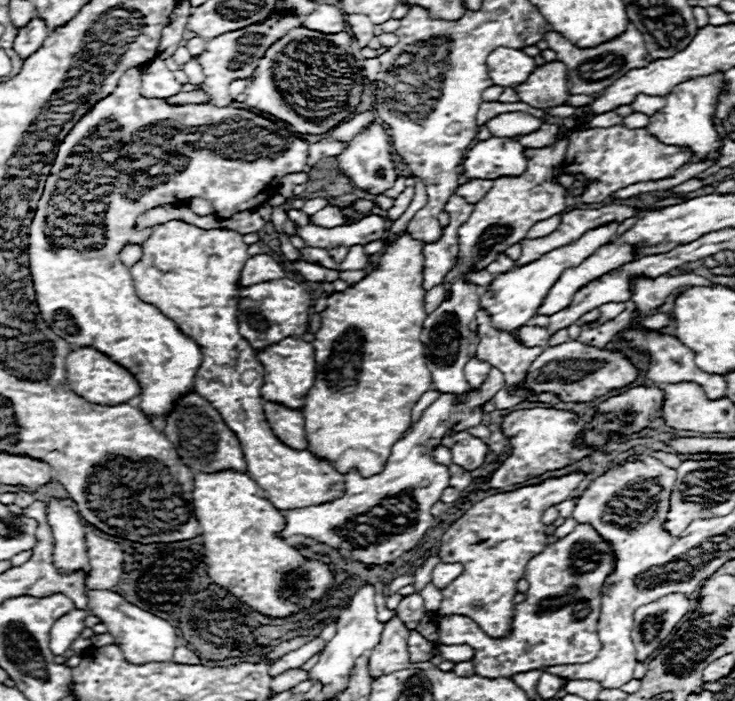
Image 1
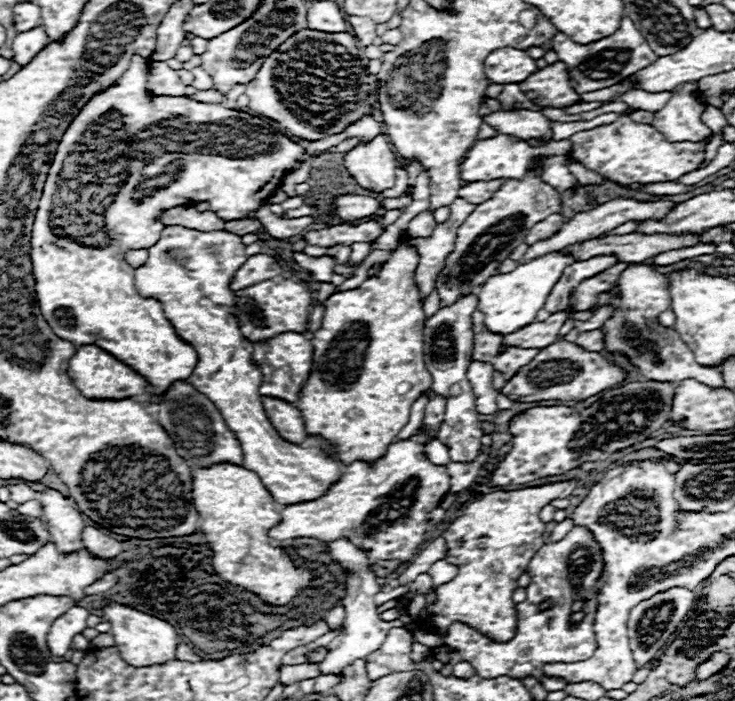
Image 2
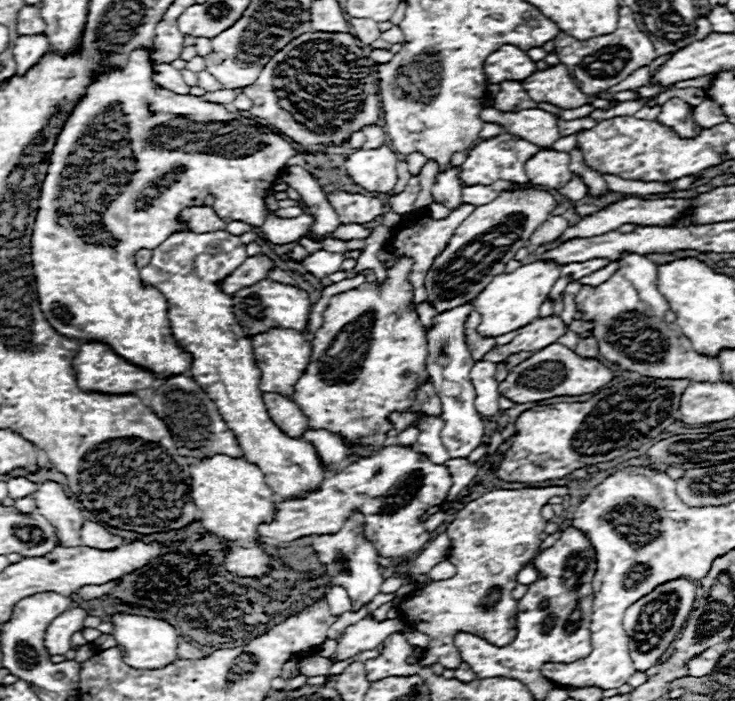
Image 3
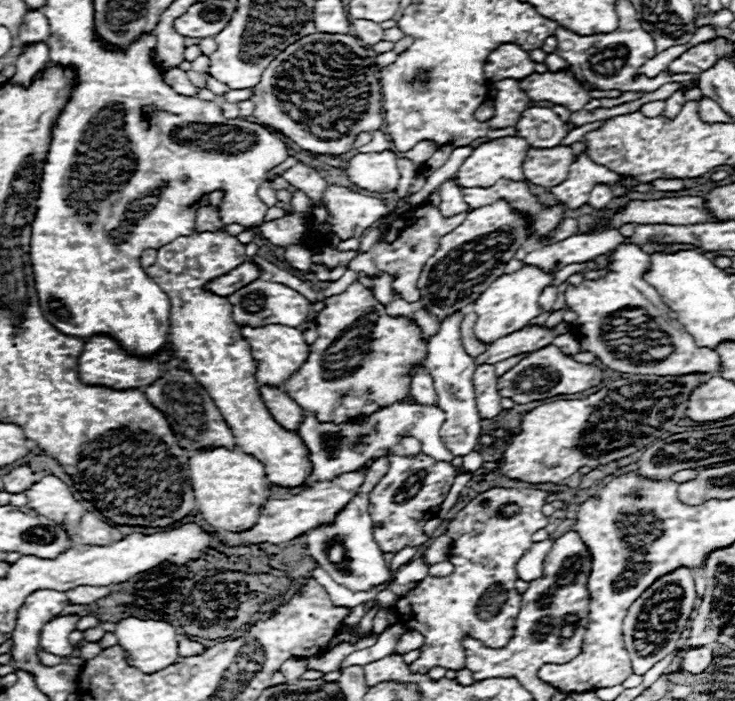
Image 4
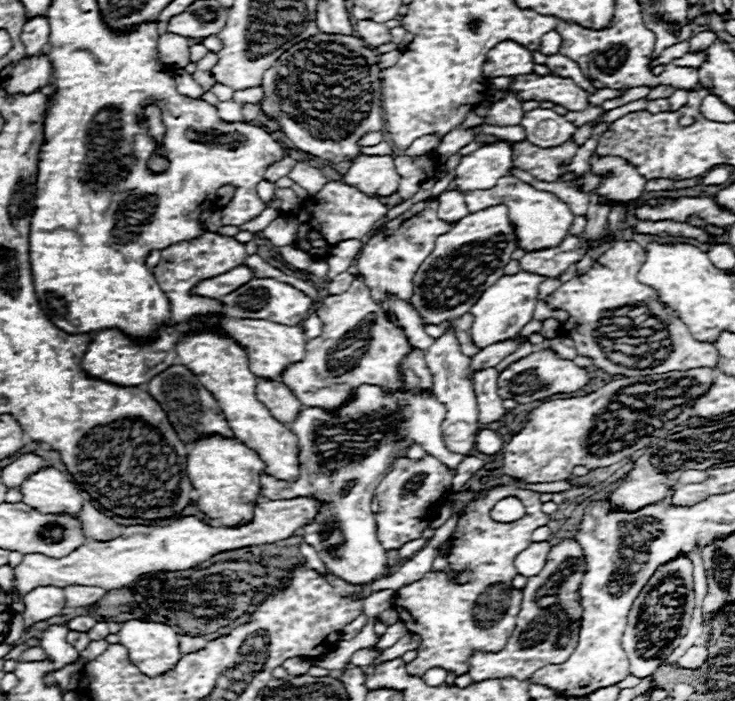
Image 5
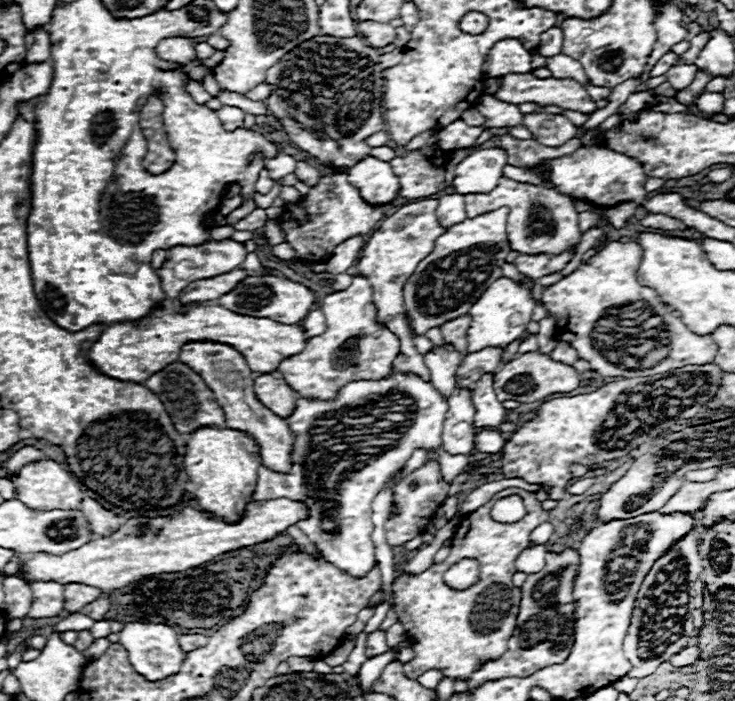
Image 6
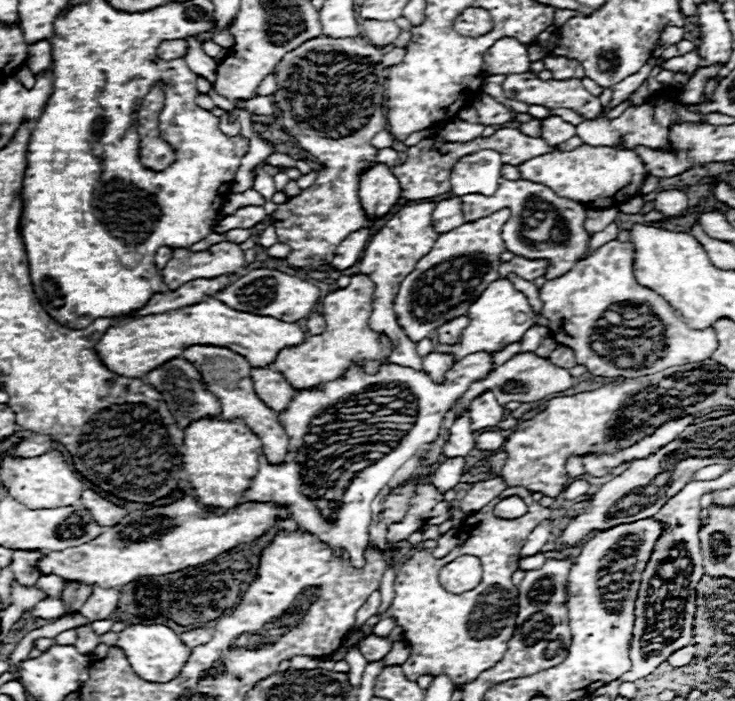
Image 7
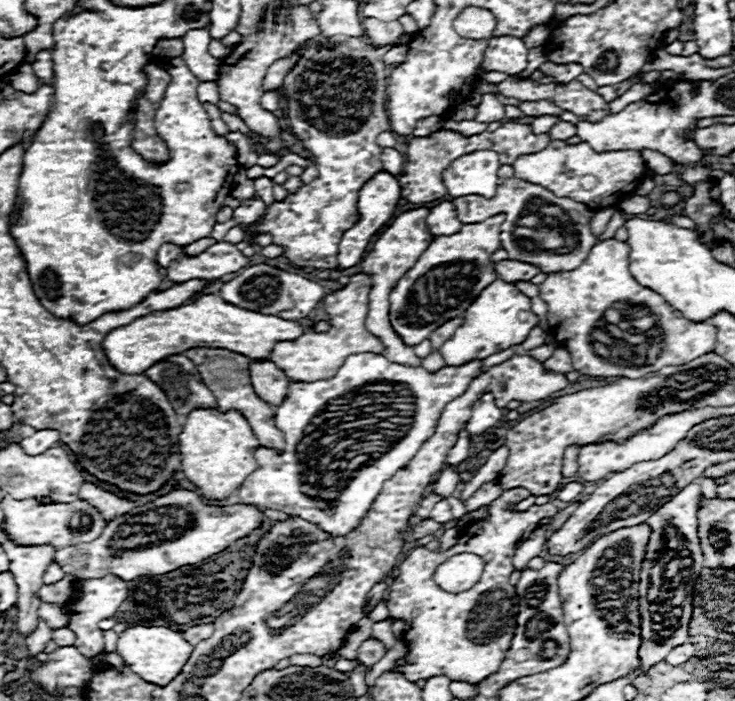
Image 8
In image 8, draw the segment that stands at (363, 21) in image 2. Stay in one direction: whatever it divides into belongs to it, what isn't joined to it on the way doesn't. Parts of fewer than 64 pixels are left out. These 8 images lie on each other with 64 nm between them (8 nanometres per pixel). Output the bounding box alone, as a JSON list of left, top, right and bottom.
[362,18,404,46]

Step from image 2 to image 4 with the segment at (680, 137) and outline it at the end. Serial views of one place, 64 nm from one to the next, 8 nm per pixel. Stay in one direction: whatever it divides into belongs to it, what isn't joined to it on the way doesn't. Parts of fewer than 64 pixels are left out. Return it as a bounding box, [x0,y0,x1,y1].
[662,90,684,120]

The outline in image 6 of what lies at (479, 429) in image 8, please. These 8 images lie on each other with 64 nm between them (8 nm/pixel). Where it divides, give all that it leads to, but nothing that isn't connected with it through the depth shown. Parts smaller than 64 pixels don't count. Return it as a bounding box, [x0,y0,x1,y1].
[472,372,506,428]

